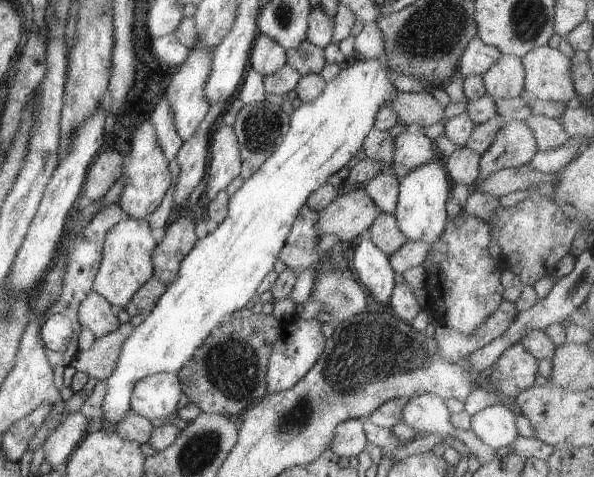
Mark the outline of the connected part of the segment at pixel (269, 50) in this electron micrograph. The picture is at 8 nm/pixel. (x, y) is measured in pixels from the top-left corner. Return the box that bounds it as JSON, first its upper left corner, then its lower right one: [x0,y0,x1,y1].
[249,32,286,77]

